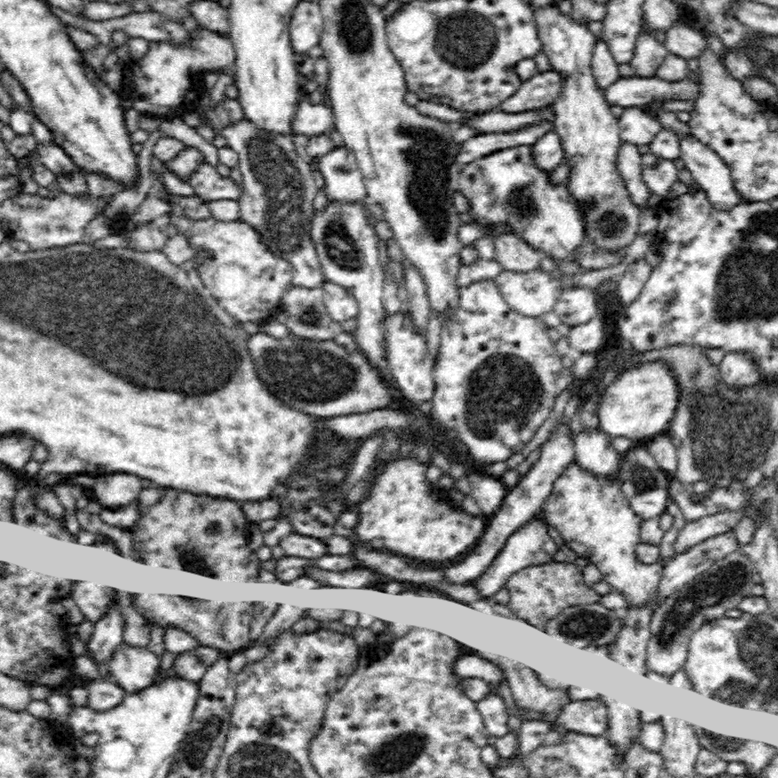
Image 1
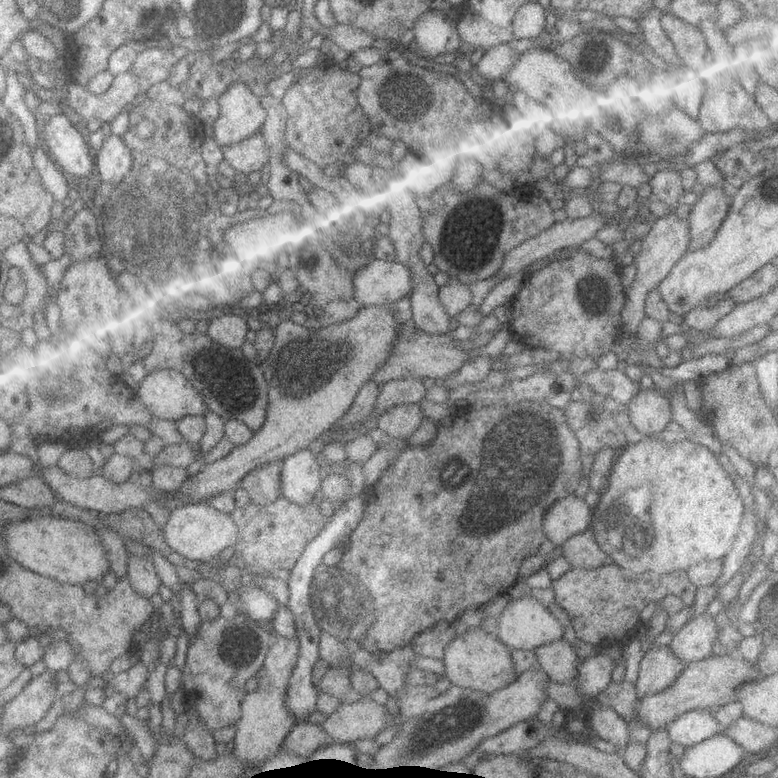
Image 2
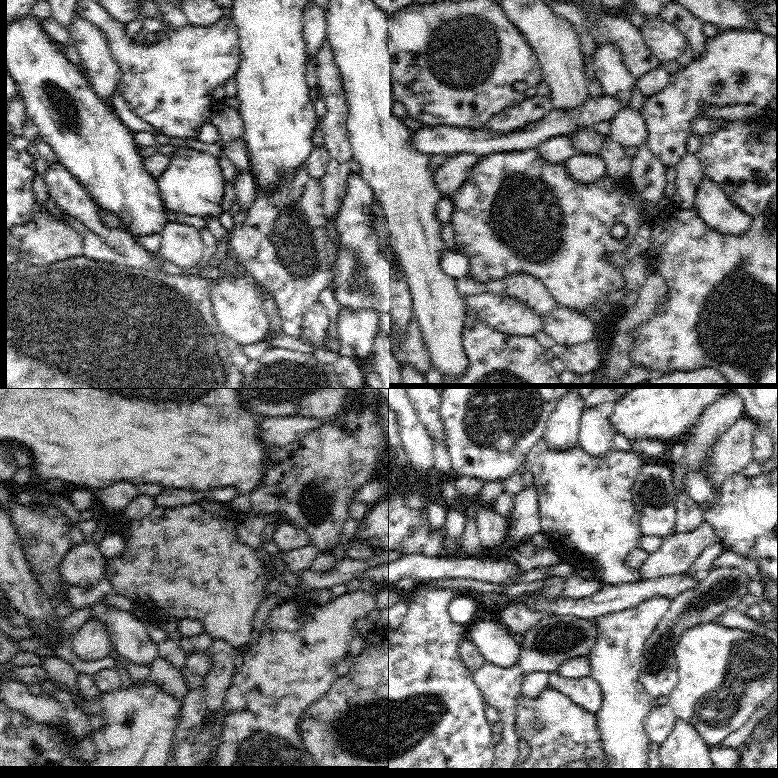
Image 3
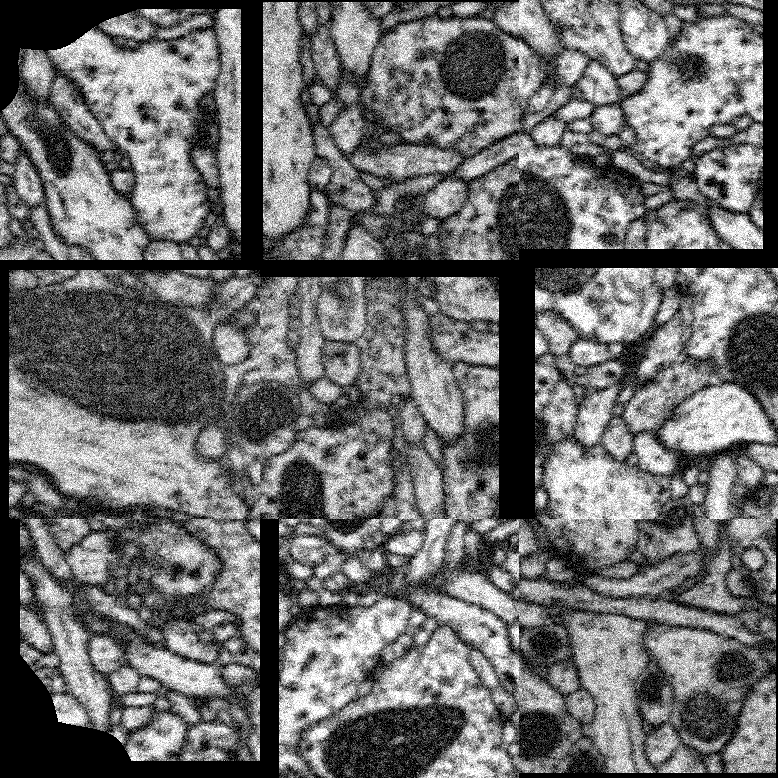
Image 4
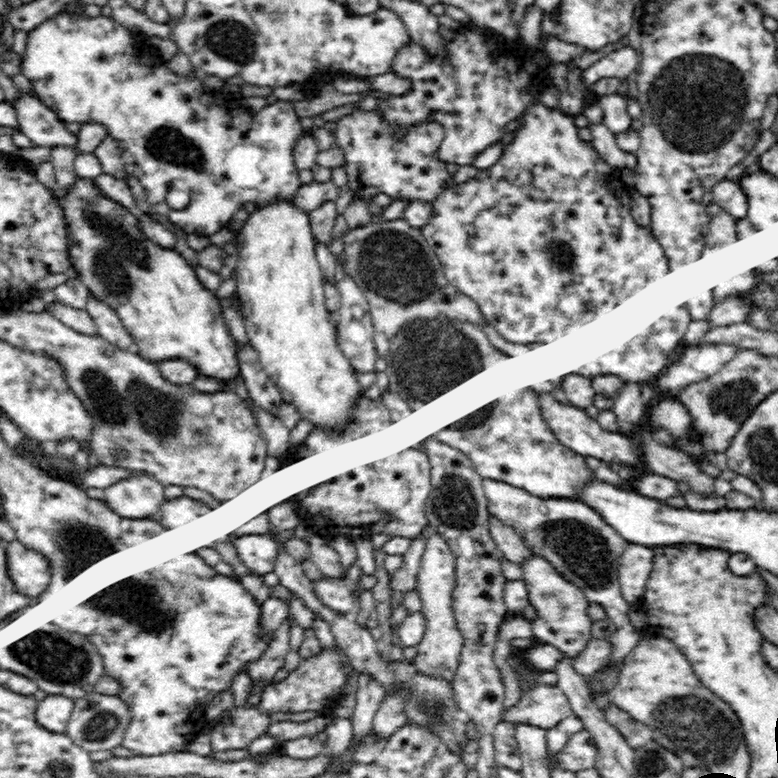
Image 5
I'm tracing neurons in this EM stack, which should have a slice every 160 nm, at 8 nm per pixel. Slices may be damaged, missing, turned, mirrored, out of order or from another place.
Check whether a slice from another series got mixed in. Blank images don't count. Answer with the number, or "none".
2

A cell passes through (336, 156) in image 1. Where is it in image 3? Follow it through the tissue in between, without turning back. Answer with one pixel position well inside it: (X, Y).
(354, 224)

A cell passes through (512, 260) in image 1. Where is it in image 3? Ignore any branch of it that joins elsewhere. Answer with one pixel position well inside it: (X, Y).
(524, 286)

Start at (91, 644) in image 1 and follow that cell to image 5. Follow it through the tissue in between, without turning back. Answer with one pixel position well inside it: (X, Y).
(53, 713)

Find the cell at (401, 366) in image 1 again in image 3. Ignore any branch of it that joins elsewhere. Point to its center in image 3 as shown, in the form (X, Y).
(426, 400)

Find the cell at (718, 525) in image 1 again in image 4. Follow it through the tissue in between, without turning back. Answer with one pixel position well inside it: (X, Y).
(654, 580)

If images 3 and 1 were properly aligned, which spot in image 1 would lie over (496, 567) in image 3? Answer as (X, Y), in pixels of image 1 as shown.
(501, 566)

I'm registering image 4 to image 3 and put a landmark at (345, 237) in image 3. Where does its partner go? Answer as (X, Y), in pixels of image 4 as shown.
(341, 240)

